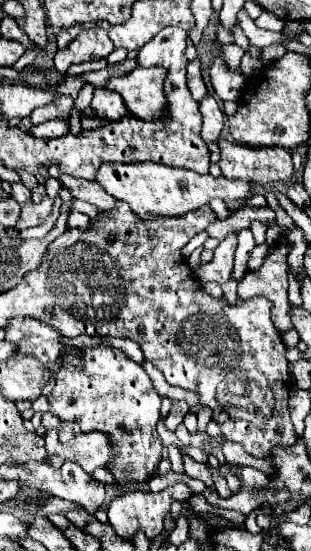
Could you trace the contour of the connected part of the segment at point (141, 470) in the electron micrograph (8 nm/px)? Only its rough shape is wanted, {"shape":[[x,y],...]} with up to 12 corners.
{"shape":[[110,346],[58,358],[50,412],[110,436],[114,484],[148,482],[161,397]]}

